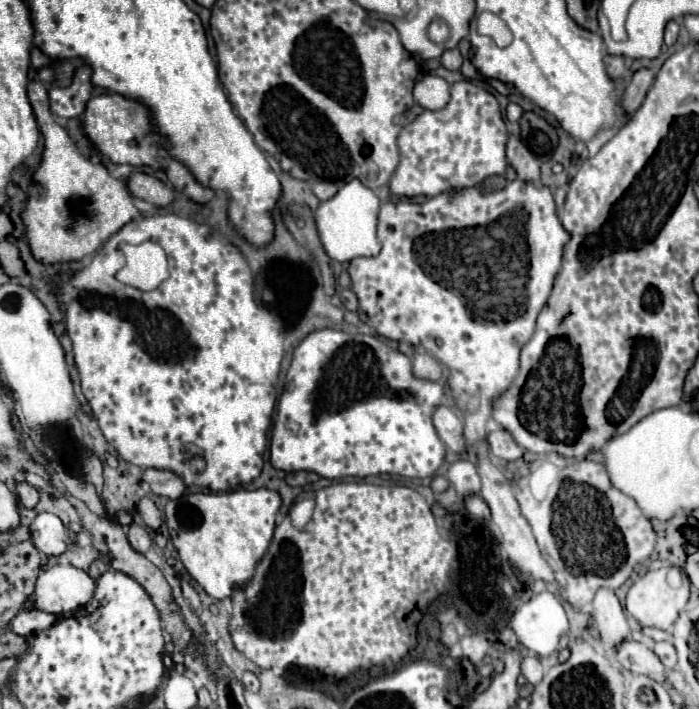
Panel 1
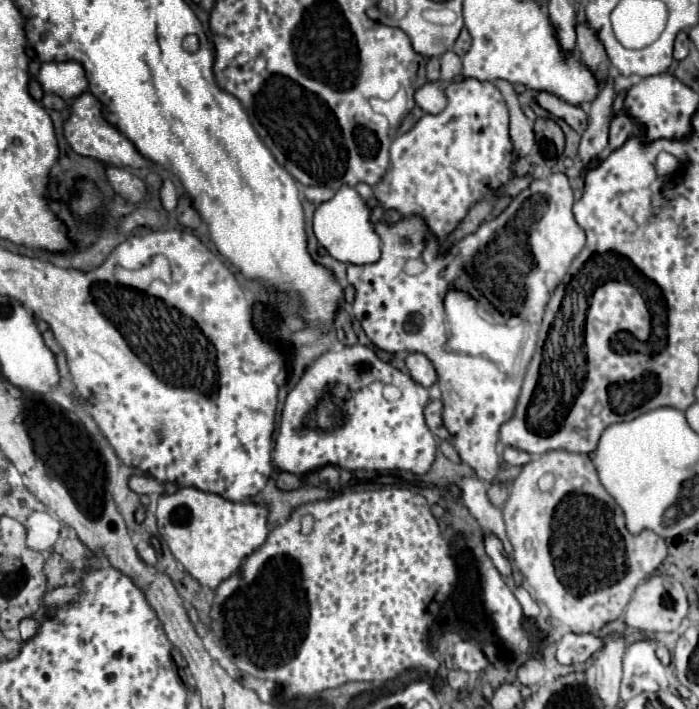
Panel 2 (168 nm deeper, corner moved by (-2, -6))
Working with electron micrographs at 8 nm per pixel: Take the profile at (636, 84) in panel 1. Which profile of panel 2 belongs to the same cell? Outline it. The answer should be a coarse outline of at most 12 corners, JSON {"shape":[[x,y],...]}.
{"shape":[[621,113],[611,119],[609,149],[619,149],[635,133],[633,121]]}

